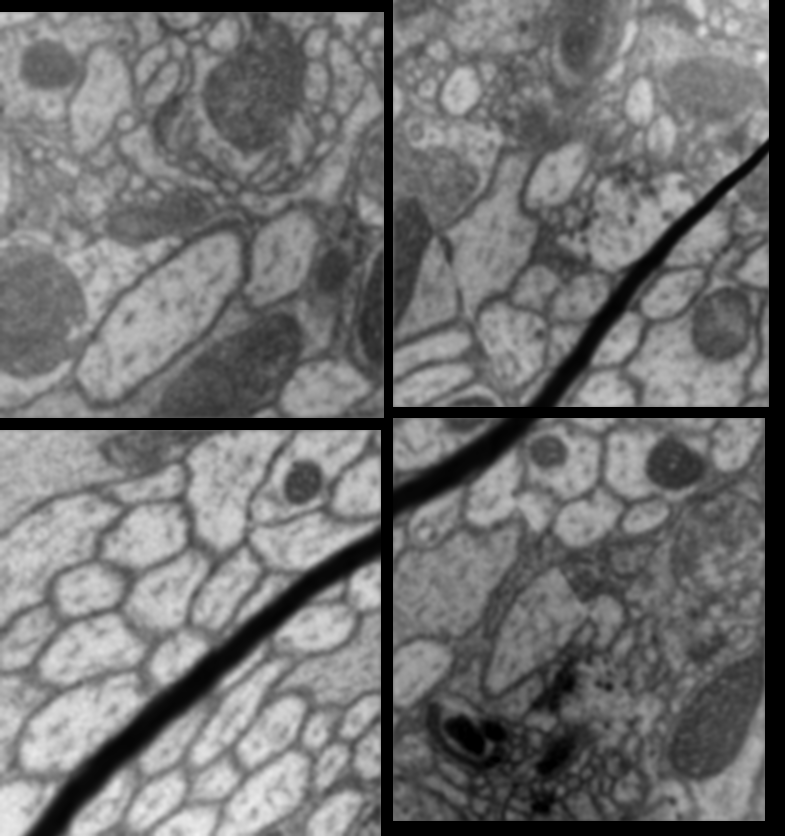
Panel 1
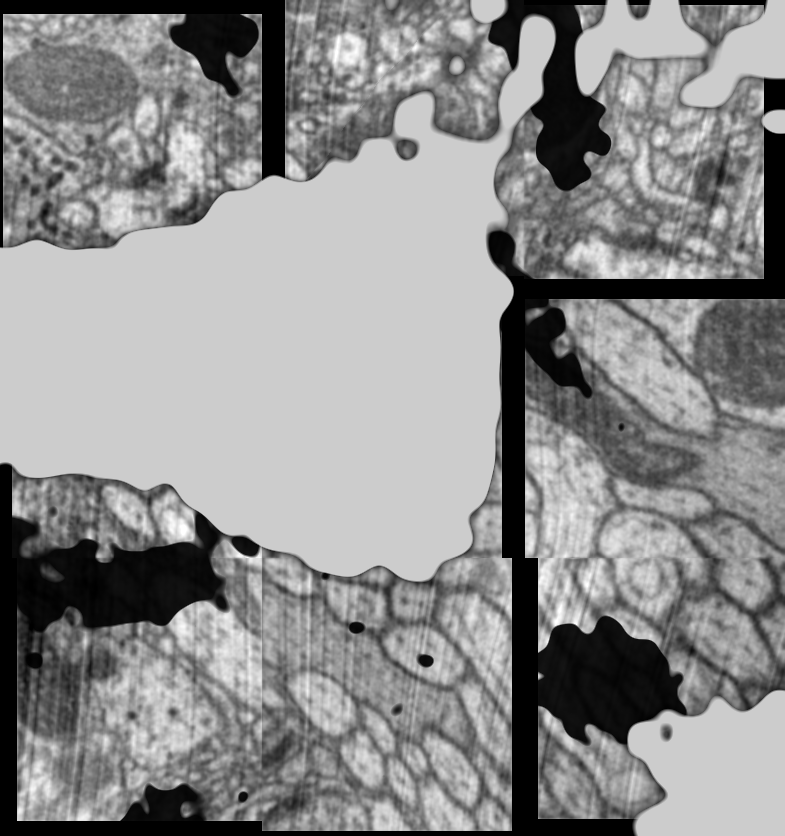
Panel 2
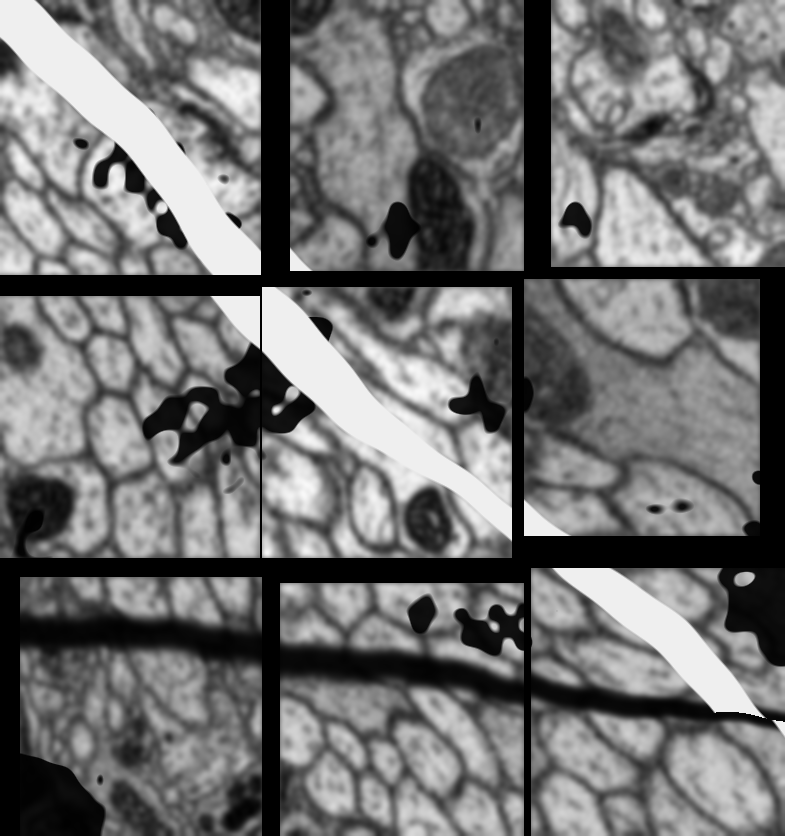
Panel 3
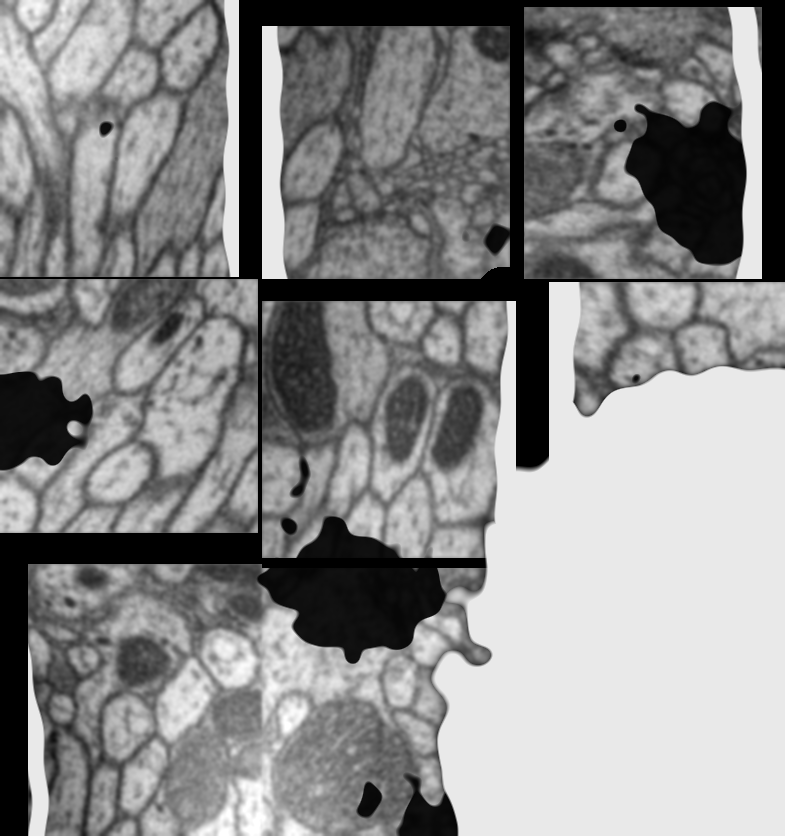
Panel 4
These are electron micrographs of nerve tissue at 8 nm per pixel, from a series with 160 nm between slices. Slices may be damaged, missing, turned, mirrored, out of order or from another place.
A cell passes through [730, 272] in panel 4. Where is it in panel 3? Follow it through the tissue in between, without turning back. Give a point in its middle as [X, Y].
[177, 270]

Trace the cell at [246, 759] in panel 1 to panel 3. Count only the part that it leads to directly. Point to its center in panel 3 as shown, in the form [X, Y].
[437, 765]

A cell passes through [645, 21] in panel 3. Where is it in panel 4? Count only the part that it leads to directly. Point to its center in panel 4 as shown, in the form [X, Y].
[293, 712]

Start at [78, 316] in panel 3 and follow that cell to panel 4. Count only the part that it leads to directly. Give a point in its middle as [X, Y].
[139, 779]

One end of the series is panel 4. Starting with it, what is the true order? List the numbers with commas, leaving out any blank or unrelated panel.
4, 2, 1, 3

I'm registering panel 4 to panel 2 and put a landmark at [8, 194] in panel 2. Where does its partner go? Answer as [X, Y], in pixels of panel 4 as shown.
[133, 607]

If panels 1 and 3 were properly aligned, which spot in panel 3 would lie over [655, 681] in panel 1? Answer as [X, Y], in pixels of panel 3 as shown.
[64, 692]

